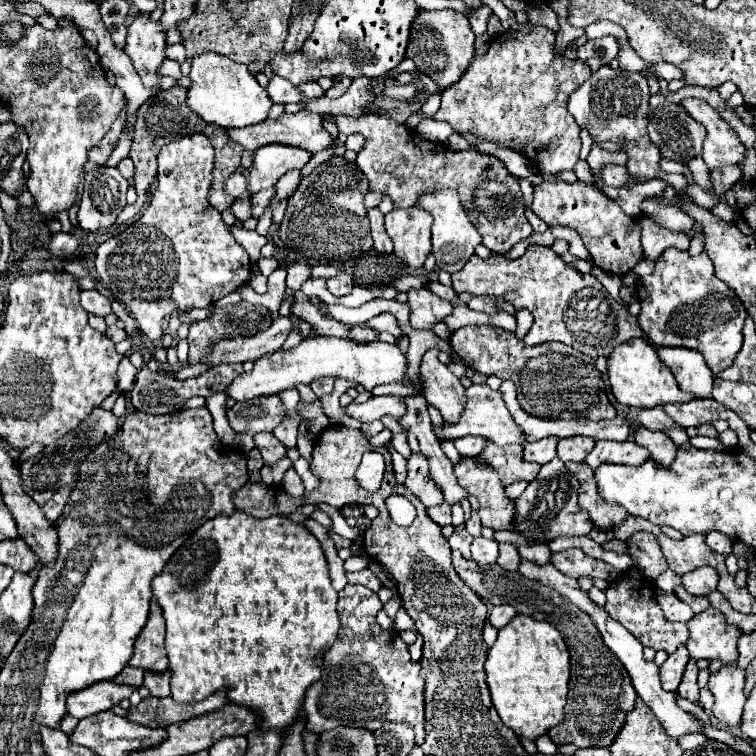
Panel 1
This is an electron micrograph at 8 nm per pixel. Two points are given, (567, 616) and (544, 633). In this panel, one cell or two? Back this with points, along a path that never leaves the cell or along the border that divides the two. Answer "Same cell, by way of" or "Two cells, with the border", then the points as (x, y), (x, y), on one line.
Two cells, with the border (518, 613), (526, 614), (538, 621), (549, 622), (561, 633), (563, 640), (567, 643), (570, 652), (571, 677), (565, 710)

